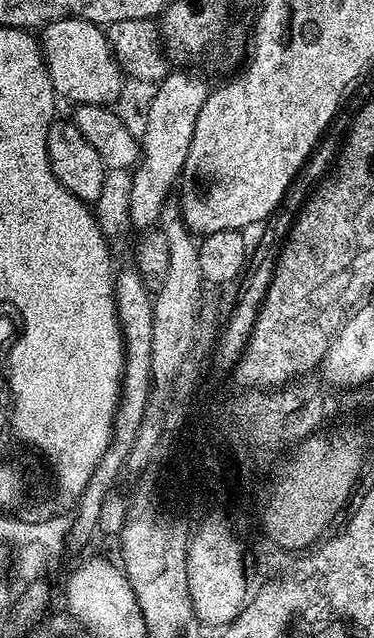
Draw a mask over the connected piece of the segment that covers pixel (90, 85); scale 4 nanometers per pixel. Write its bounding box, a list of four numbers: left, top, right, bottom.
[39,19,123,105]

